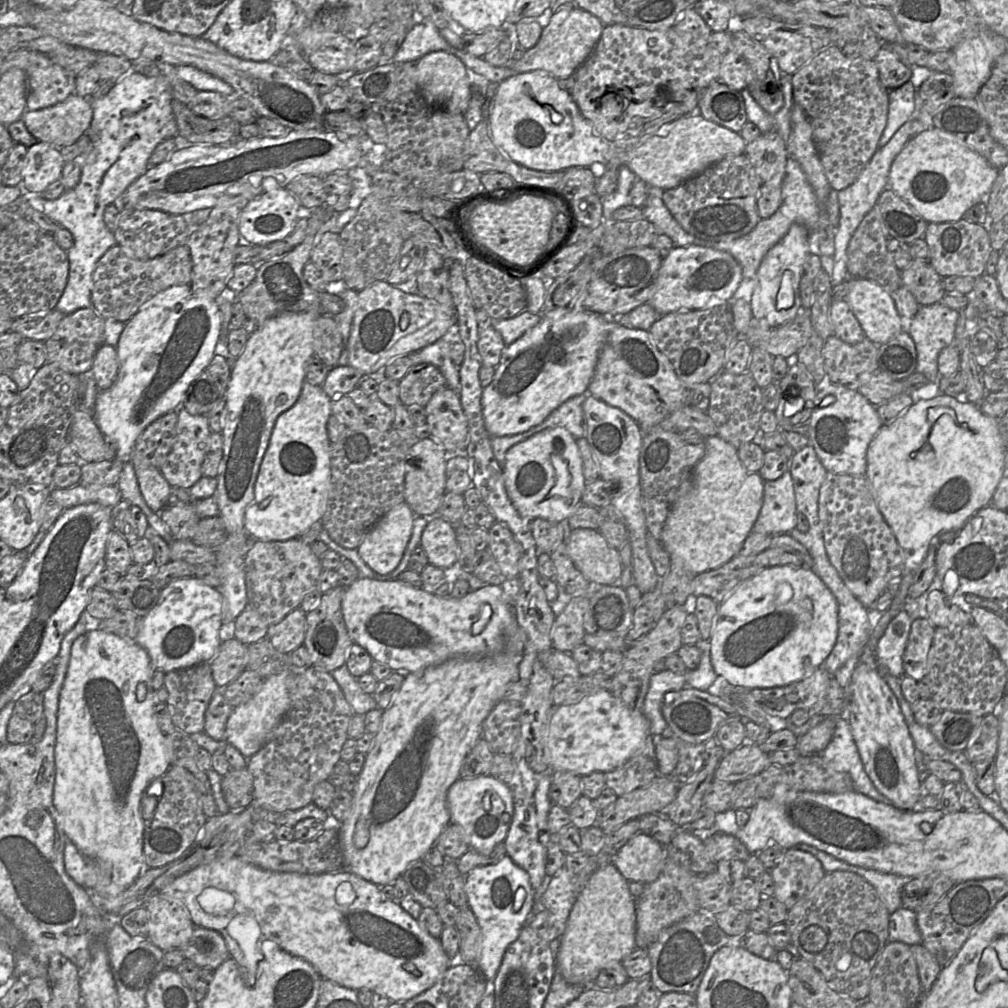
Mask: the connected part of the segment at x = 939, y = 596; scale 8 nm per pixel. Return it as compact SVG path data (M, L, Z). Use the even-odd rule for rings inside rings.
M933 590L927 598L929 621L934 627L955 628L973 623L970 613L950 603L941 590Z

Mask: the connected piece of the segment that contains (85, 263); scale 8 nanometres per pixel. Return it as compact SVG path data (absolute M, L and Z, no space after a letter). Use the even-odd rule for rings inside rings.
M156 64L162 72L159 76L146 76L131 70L115 83L106 96L91 101L93 118L87 134L92 142L92 149L84 157L80 181L74 188L66 190L64 194L55 200L45 199L42 194L23 194L22 200L36 210L45 213L60 226L68 229L74 237L74 245L69 250L66 250L69 261L68 281L55 308L64 315L92 306L93 273L97 263L108 249L117 244L114 232L110 231L104 222L106 207L120 201L127 188L147 172L149 158L157 145L167 138L178 135L178 127L172 110L173 81L182 79L189 82L198 91L215 91L226 97L235 96L233 88L227 82L194 66Z

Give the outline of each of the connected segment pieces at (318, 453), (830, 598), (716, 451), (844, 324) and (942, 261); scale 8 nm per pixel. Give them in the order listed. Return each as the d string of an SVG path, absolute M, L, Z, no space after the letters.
M305 381L295 404L278 416L260 464L254 486L254 499L245 511L245 529L256 541L286 541L298 538L312 524L321 521L330 489L331 443L327 434L327 422L332 414L331 401L321 386Z
M790 565L768 567L741 582L725 600L719 604L711 636L709 638L711 664L718 677L724 678L726 682L735 689L786 686L808 678L817 668L823 666L837 641L838 630L839 615L837 600L826 584L810 568L794 567Z
M717 435L708 436L705 440L705 455L681 486L664 524L660 542L670 558L679 558L693 575L719 568L738 555L745 539L752 532L763 504L763 495L764 480L759 473L746 470L737 449Z
M832 300L829 311L836 337L848 344L855 344L864 339L864 332L845 300Z
M965 219L956 222L928 223L924 239L928 244L928 260L942 277L966 276L977 278L985 272L992 250L988 227L971 223Z

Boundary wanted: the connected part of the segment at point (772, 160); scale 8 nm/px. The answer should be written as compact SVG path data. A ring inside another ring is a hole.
M776 131L762 133L756 140L747 143L745 155L763 183L776 175L785 177L789 157L784 141Z

